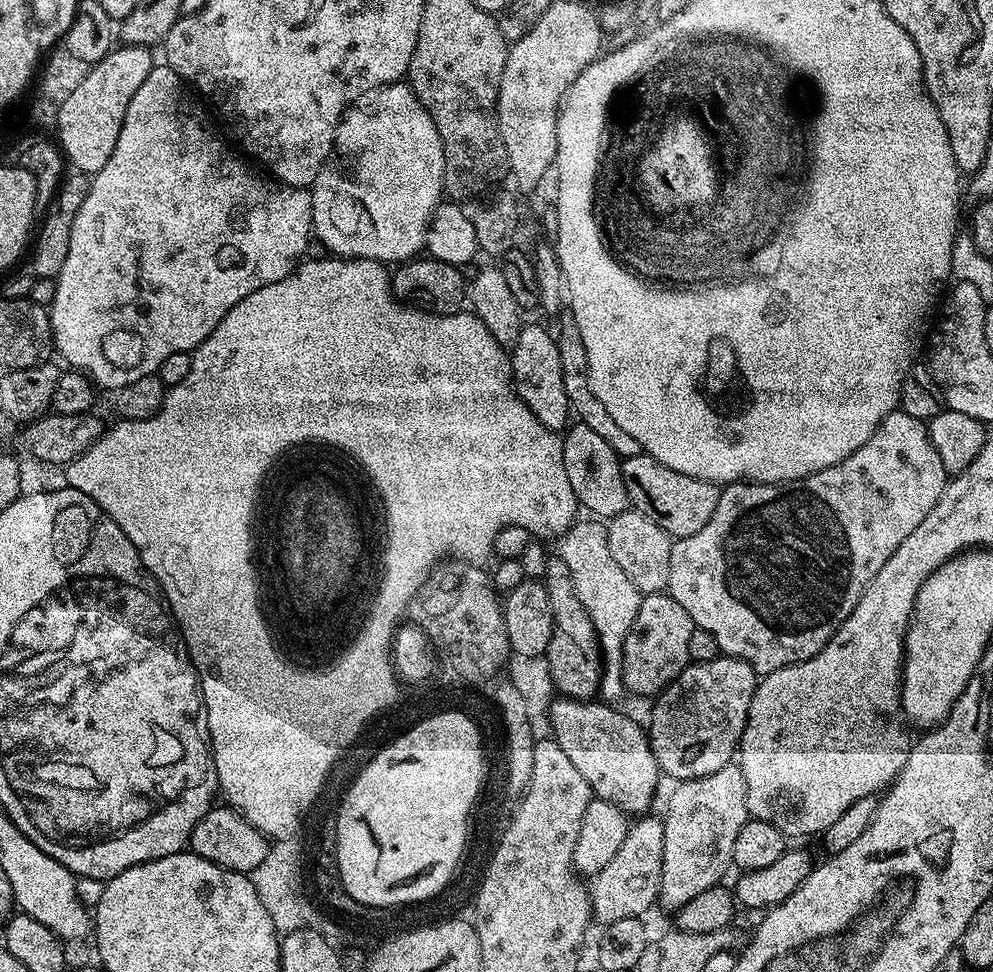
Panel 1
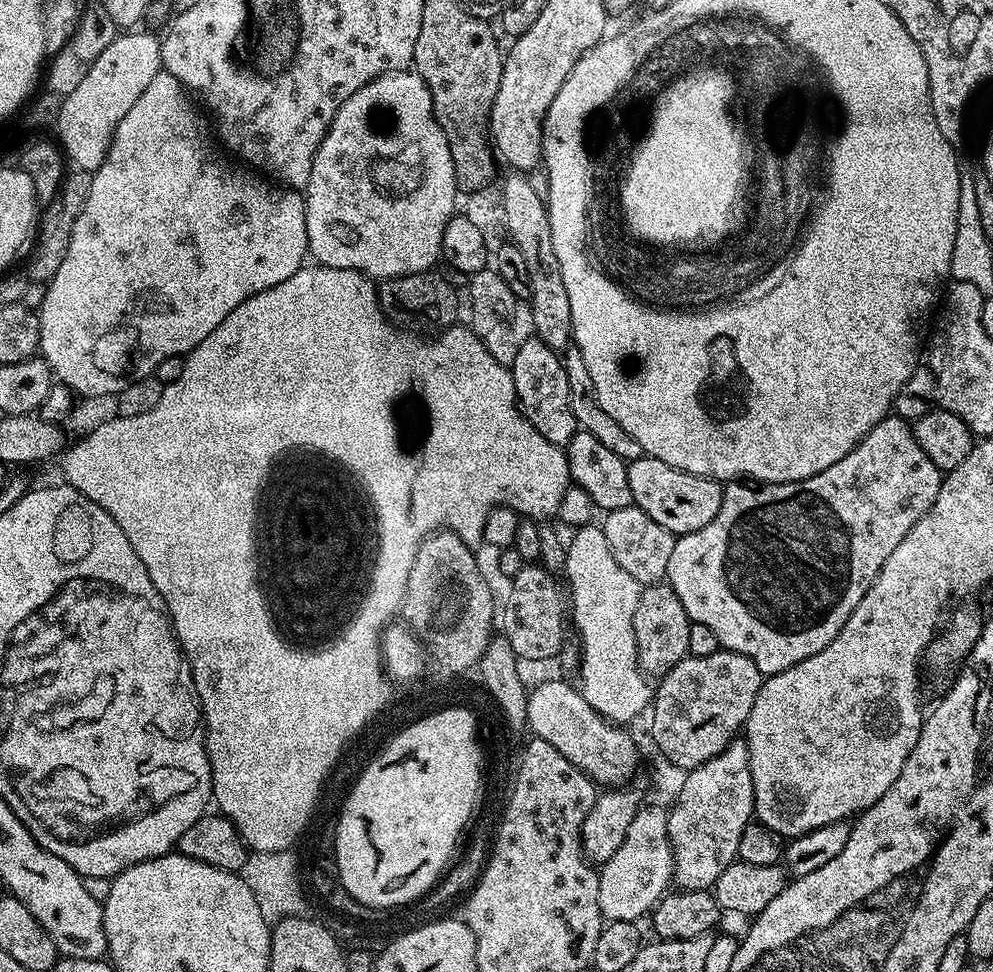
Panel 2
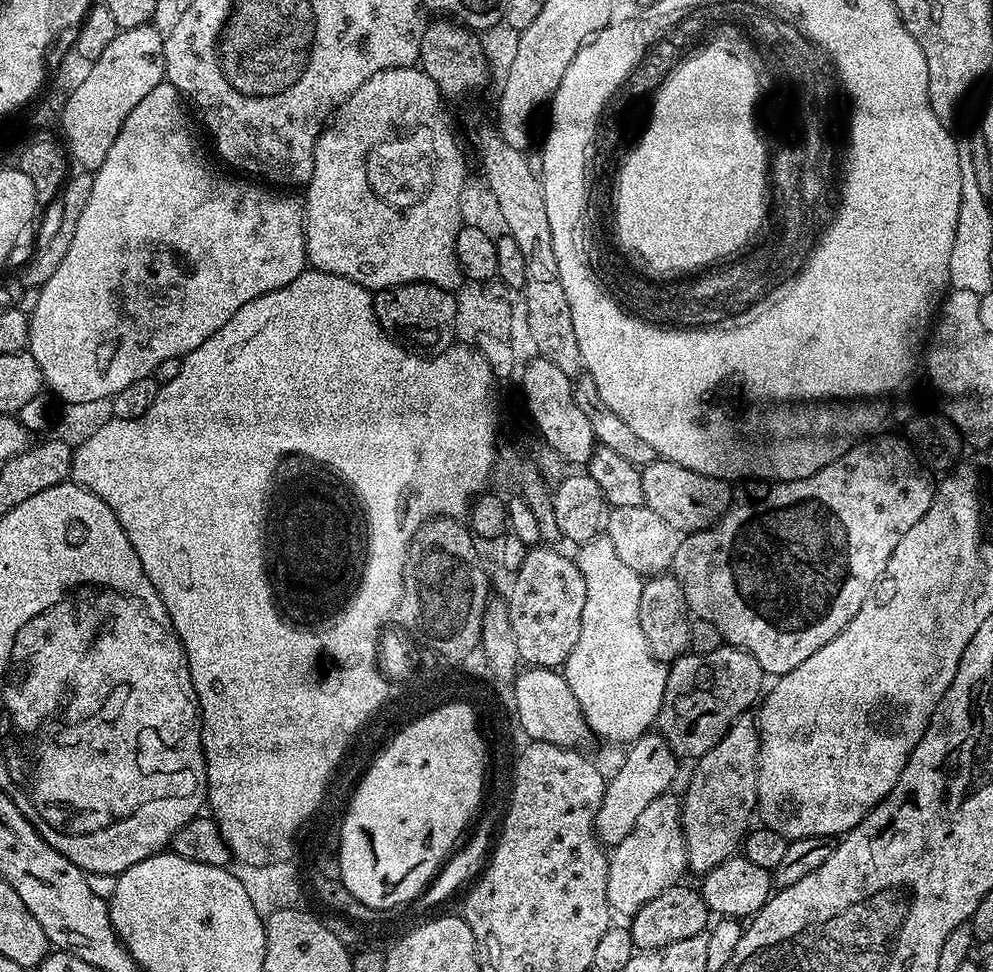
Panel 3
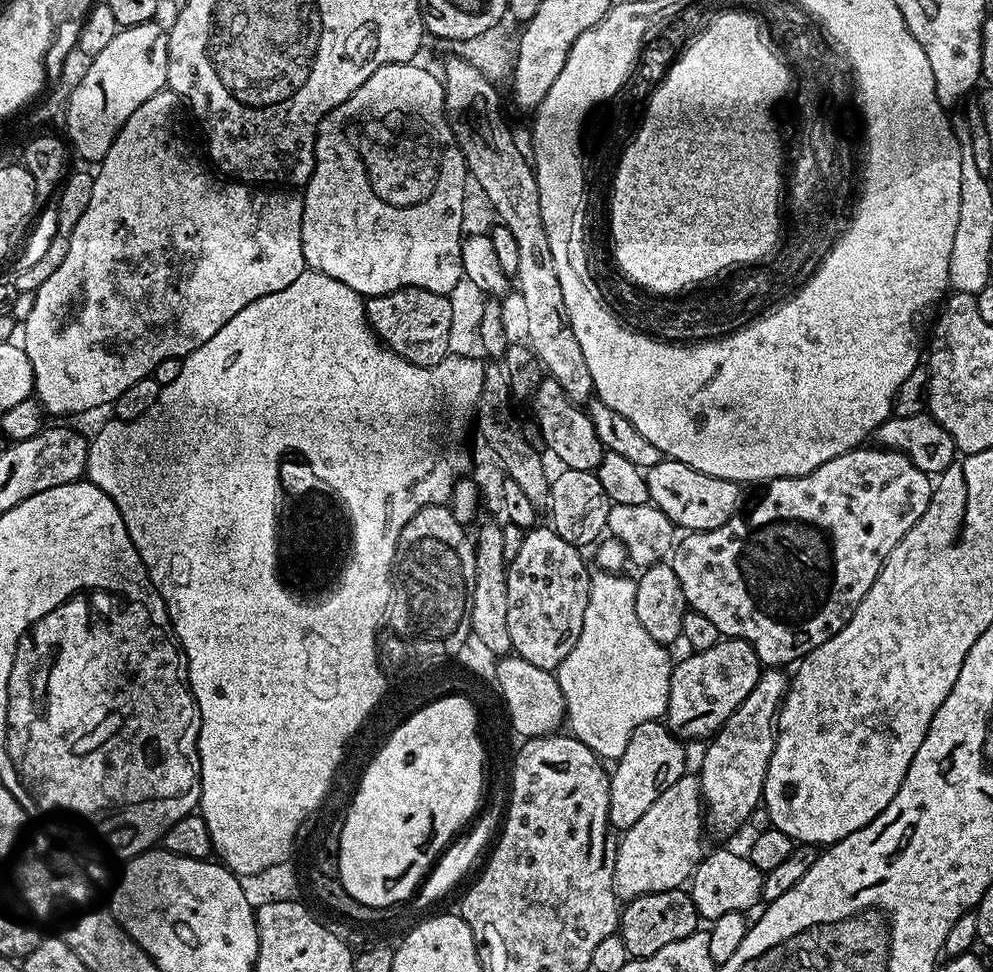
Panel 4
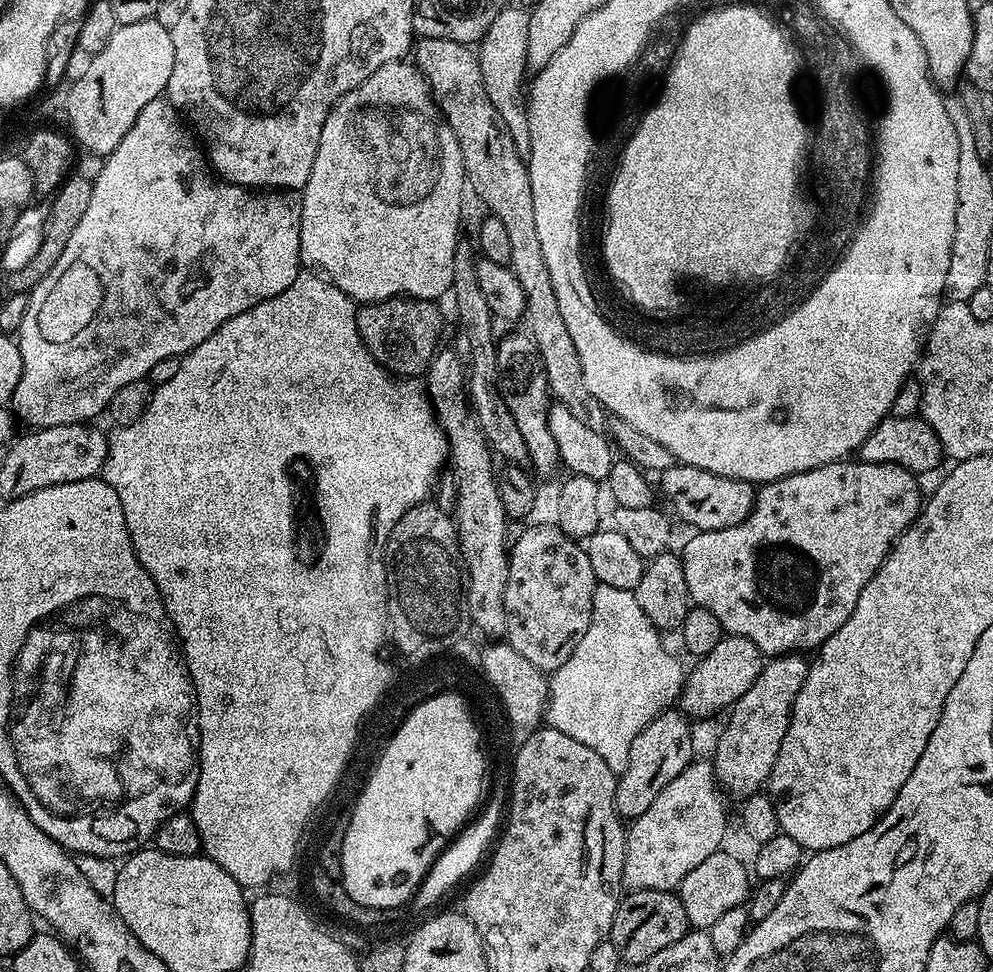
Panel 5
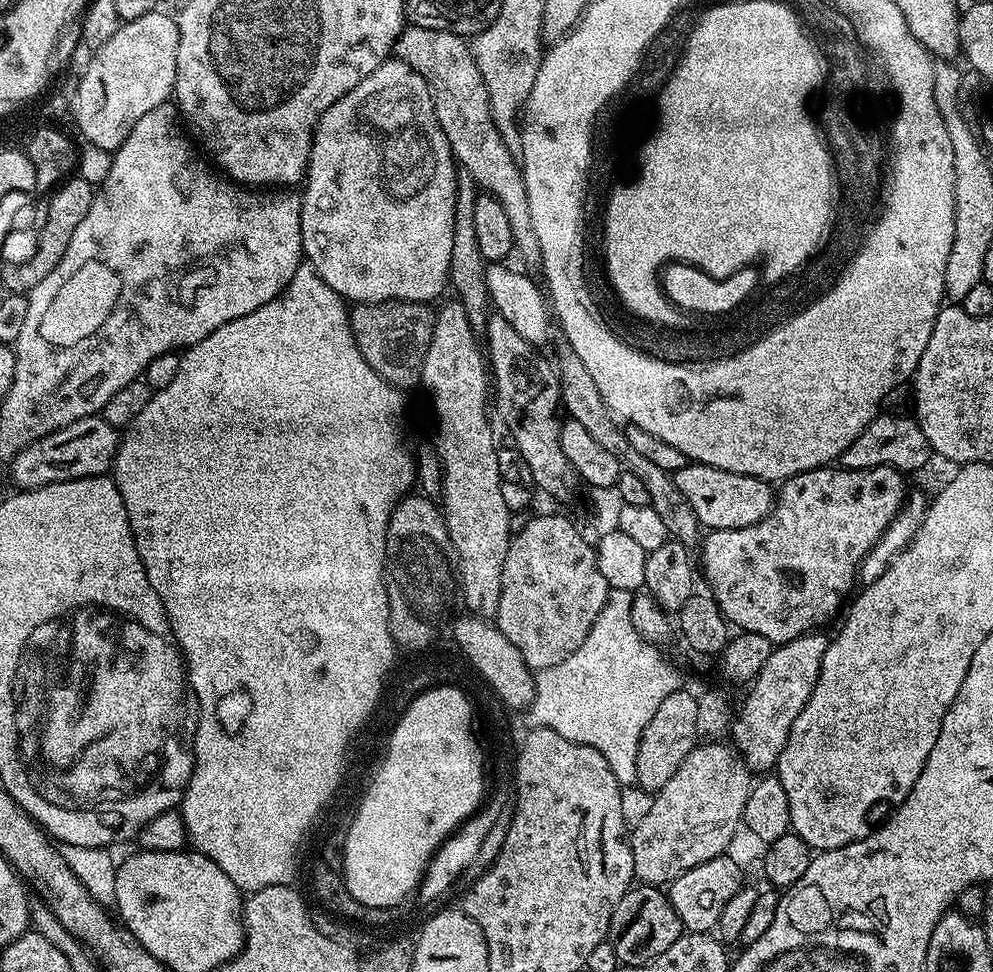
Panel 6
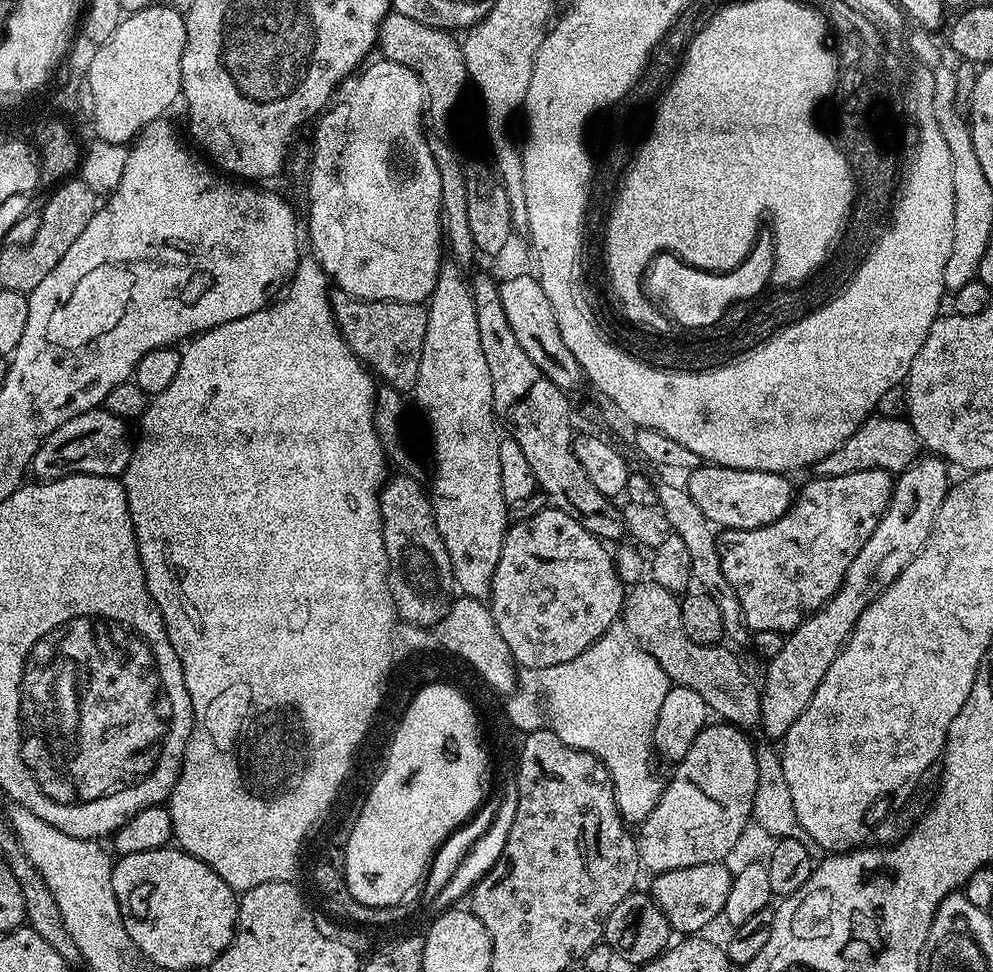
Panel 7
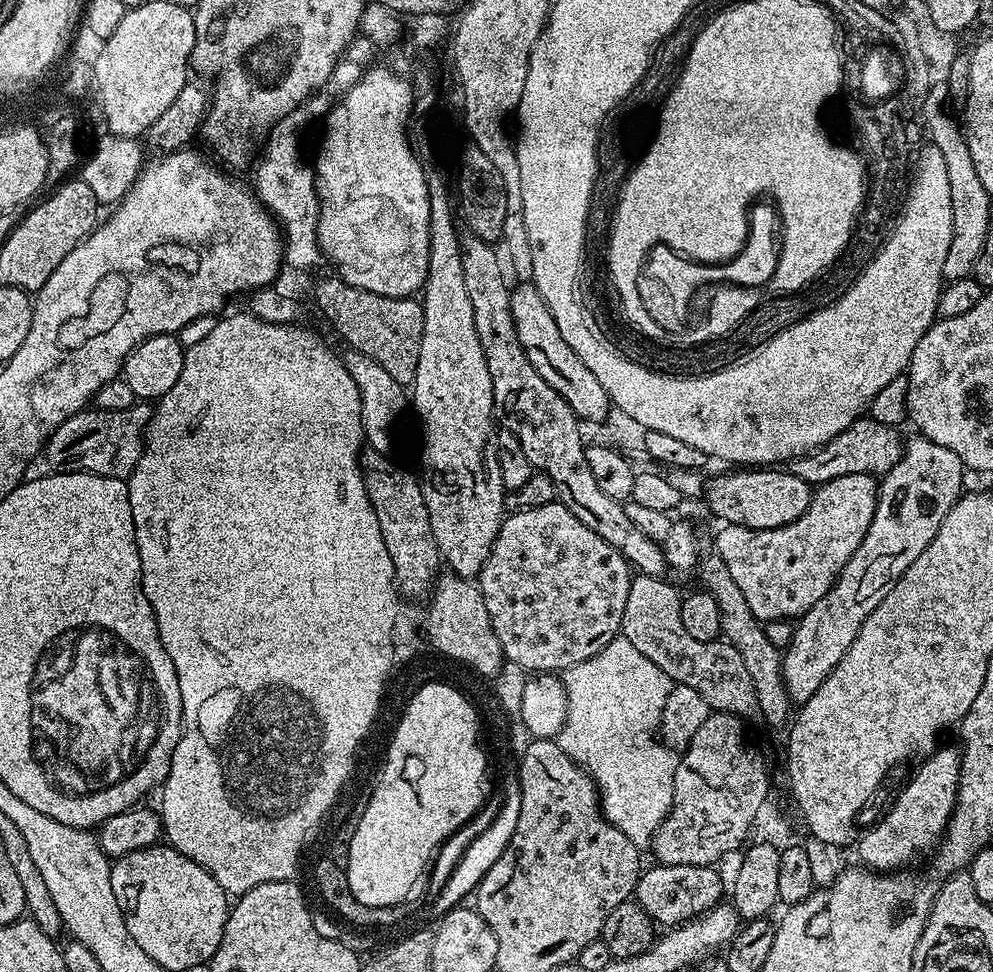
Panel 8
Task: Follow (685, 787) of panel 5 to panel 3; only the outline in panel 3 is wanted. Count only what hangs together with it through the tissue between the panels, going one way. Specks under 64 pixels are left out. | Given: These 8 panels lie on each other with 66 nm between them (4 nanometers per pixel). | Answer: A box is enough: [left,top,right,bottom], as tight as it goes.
[606,794,688,918]

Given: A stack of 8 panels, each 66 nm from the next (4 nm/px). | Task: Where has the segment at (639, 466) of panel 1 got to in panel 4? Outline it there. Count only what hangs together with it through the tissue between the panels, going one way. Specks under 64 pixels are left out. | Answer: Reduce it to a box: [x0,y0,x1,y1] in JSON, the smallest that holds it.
[647,458,741,532]

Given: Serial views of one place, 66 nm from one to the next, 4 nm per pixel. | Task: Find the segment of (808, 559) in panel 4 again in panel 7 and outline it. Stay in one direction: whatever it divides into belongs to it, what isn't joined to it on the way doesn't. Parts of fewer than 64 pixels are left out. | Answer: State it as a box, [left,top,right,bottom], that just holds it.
[718,468,894,634]

